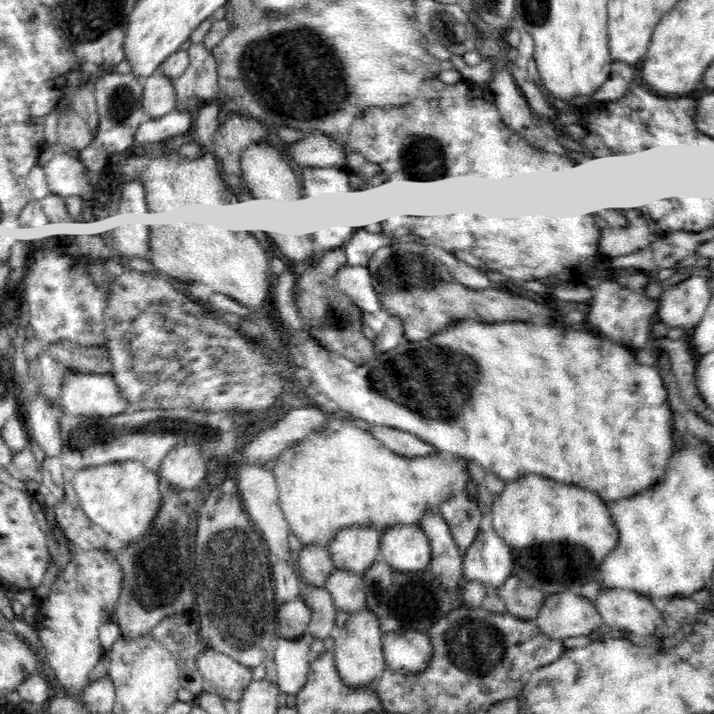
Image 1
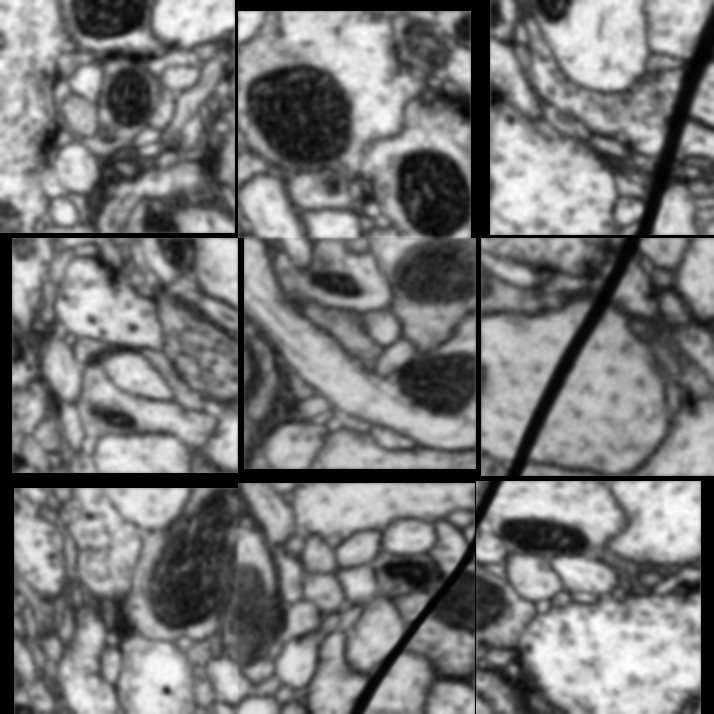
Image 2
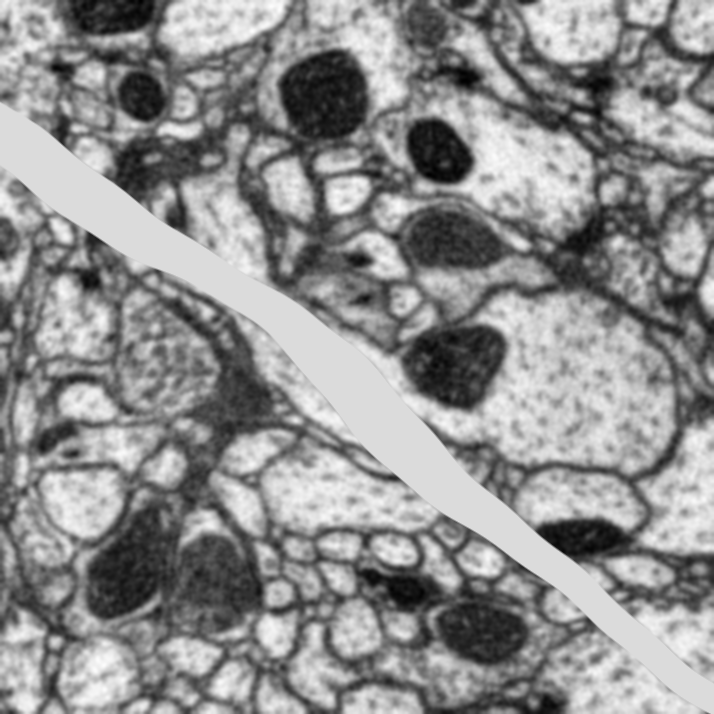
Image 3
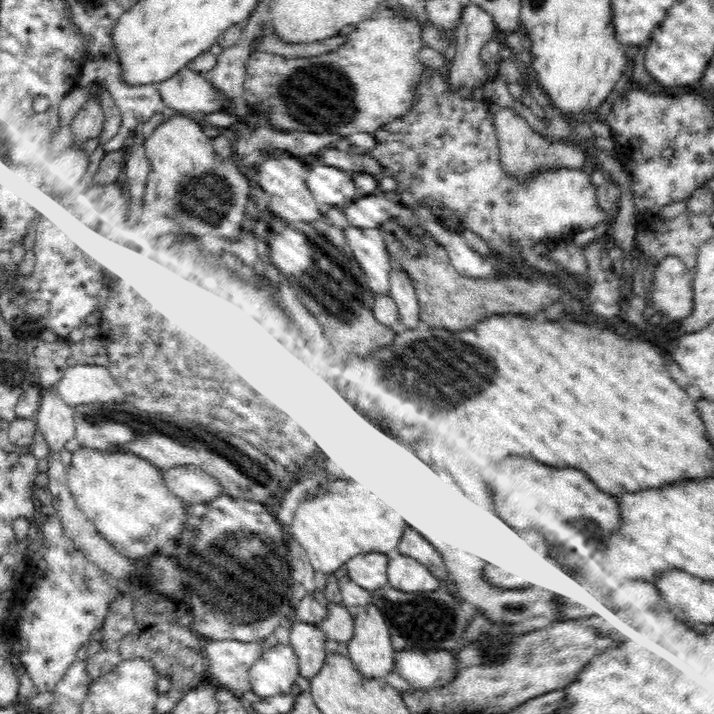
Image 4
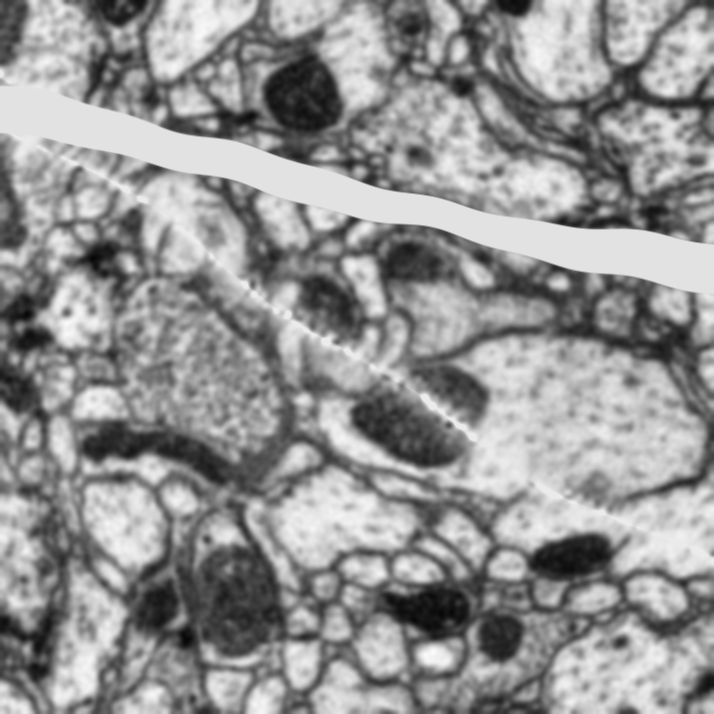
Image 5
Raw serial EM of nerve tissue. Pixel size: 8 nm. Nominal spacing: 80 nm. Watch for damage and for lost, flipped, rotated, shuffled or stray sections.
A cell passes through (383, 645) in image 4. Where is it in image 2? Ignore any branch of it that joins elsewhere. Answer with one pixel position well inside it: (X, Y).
(375, 637)

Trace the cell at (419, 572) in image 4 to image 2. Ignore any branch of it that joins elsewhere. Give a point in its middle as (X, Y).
(410, 536)

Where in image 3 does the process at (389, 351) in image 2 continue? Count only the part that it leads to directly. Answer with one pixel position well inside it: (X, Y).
(427, 318)

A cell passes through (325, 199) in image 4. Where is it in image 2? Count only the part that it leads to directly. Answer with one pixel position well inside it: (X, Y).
(331, 234)

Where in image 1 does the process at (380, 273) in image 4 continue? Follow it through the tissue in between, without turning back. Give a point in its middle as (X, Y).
(353, 282)

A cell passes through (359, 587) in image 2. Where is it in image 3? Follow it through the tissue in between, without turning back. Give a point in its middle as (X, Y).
(340, 577)

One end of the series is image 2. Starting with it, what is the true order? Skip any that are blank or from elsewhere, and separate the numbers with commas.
2, 3, 1, 5, 4

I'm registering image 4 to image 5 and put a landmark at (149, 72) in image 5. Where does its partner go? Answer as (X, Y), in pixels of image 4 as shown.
(133, 66)

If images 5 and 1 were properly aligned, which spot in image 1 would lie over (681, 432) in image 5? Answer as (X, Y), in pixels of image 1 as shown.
(657, 436)

